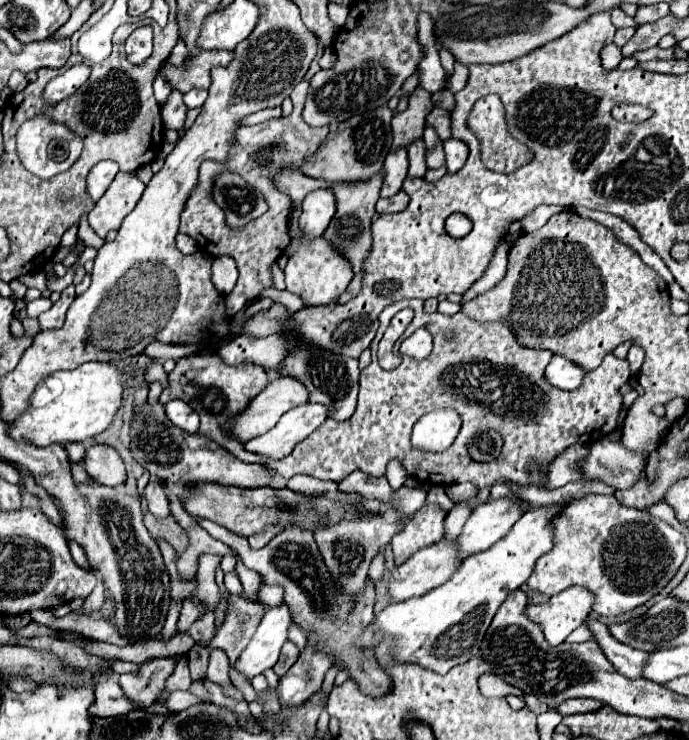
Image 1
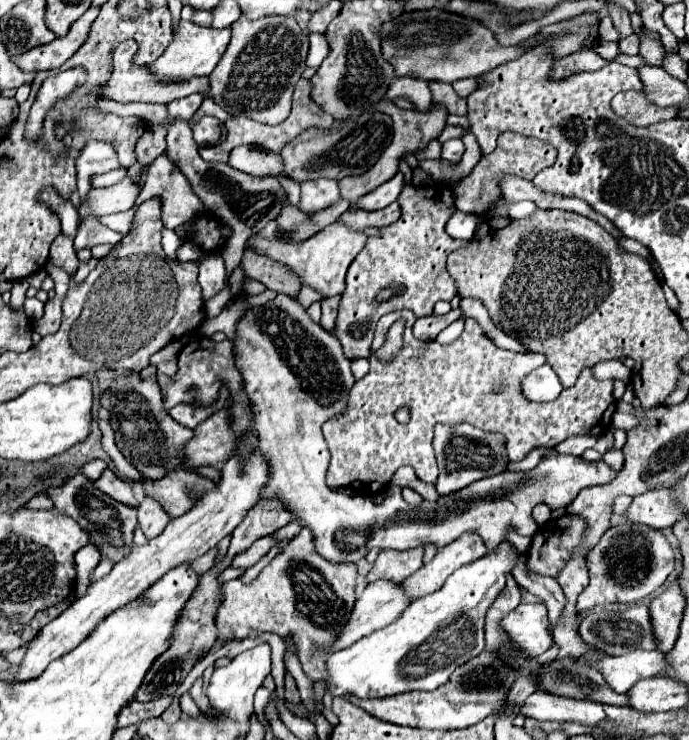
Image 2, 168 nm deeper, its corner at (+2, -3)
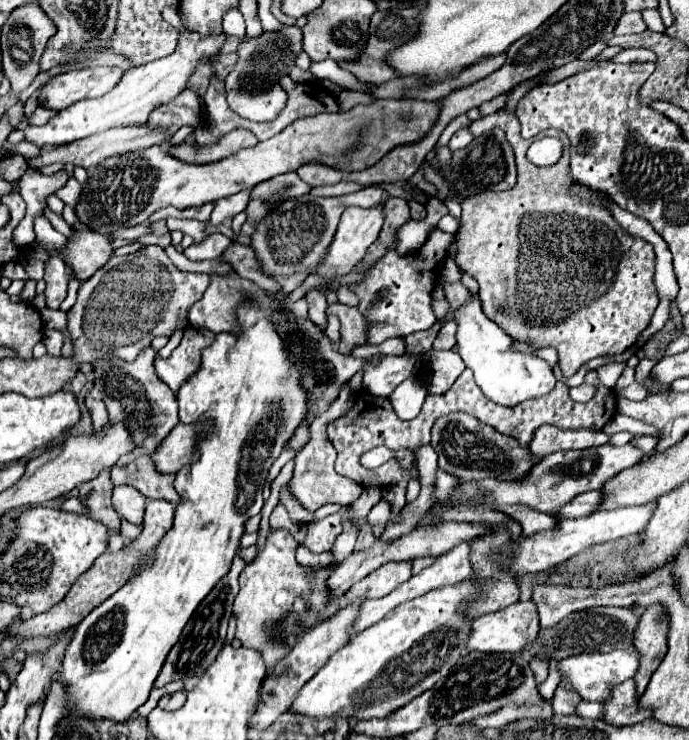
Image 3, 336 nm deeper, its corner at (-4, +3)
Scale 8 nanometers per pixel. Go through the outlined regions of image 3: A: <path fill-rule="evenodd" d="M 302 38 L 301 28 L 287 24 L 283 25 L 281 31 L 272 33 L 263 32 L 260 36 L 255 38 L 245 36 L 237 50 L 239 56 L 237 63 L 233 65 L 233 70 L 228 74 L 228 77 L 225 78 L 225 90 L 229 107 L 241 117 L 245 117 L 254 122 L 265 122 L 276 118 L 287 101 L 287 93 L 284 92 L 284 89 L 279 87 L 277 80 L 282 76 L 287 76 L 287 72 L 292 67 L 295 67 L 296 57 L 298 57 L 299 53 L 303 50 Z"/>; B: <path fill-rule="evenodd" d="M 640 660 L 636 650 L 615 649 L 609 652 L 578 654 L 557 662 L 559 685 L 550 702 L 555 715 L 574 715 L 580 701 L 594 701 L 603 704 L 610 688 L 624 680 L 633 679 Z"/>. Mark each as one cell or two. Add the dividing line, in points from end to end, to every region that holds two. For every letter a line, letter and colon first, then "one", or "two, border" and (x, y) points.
A: one
B: two, border (559, 683), (568, 690), (574, 690), (583, 699)

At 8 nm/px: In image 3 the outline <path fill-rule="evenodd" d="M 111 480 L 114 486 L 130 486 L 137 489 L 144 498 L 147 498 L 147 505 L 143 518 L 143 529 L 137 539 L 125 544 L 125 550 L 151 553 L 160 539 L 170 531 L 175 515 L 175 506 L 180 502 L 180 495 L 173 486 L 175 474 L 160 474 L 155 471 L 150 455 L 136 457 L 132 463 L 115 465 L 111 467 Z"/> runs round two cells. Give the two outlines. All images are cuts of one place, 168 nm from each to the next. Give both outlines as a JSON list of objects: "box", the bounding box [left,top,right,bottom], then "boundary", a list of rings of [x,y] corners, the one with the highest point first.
[{"box":[111,455,180,505],"boundary":[[[150,455],[136,457],[132,463],[111,467],[114,486],[130,486],[137,489],[147,500],[162,499],[177,505],[180,495],[173,486],[175,474],[160,474],[155,471]]]},{"box":[125,499,175,553],"boundary":[[[157,499],[147,500],[143,518],[143,529],[137,539],[125,544],[125,550],[151,553],[160,539],[170,531],[175,515],[175,505]]]}]

